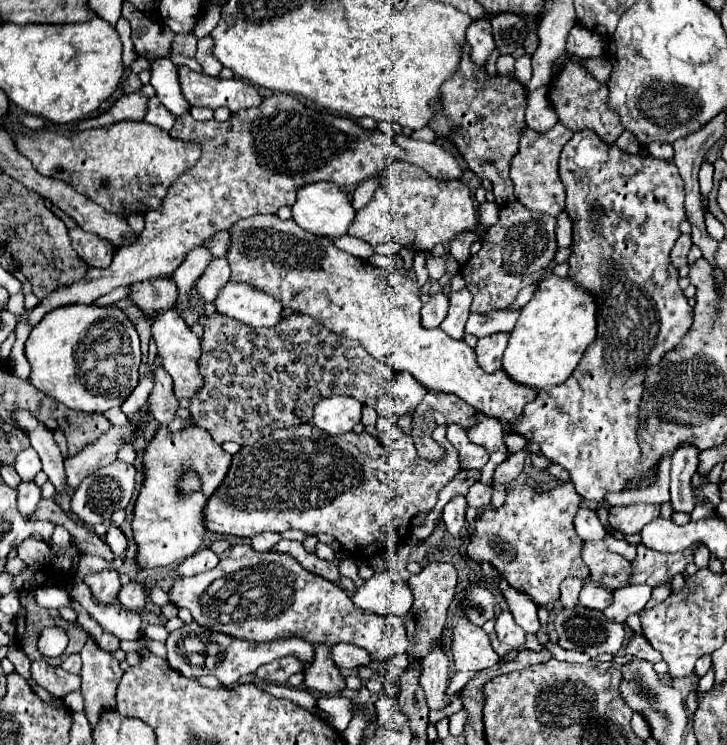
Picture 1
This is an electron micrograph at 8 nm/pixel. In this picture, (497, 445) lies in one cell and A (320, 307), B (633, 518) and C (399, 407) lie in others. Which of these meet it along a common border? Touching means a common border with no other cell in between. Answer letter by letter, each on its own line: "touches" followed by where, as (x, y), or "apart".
A: touches (488, 415)
B: apart
C: apart

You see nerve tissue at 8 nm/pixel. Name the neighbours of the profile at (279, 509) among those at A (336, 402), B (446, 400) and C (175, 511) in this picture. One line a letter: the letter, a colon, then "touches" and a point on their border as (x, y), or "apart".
A: touches (327, 432)
B: touches (433, 432)
C: touches (214, 493)

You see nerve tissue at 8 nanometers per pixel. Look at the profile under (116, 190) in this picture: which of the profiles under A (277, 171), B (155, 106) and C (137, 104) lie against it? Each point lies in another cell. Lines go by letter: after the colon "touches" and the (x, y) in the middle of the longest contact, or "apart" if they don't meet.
A: touches (184, 173)
B: touches (156, 125)
C: touches (126, 120)

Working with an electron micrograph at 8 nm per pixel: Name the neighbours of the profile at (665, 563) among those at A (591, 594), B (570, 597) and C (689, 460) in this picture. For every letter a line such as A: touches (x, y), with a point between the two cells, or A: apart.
A: apart
B: apart
C: apart

